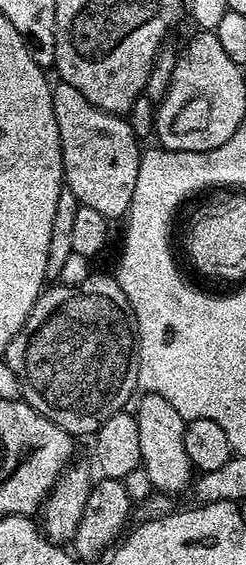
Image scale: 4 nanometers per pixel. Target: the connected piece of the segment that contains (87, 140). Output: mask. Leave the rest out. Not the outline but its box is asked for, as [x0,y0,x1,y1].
[49,82,141,221]

